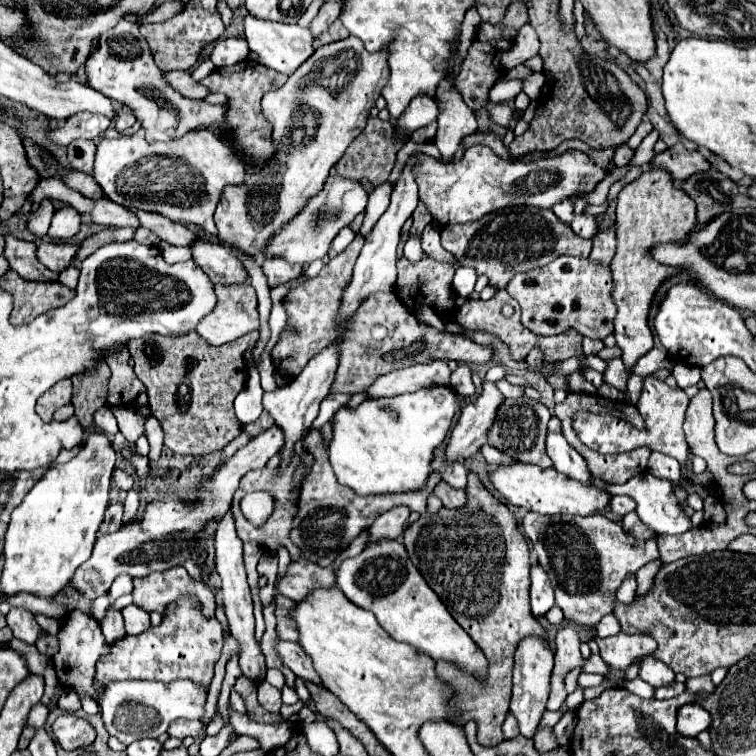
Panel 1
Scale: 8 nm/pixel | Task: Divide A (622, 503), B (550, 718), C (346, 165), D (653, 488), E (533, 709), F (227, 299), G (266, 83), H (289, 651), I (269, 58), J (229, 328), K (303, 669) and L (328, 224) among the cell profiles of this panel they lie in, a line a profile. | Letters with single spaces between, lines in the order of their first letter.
A
B
C
D
E
F J
G
H K
I
L

